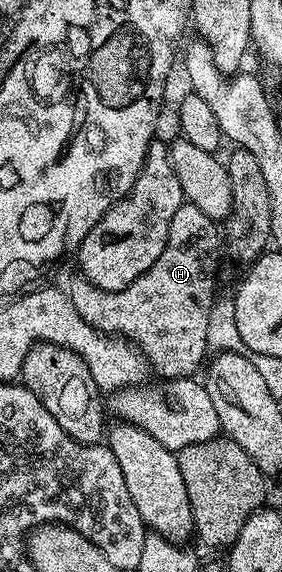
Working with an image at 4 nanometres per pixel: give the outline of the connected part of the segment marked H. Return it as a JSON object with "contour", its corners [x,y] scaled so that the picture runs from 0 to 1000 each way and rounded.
{"contour":[[[649,353],[638,367],[624,367],[624,381],[610,381],[582,444],[567,444],[567,451],[553,451],[553,458],[539,458],[539,465],[496,479],[468,500],[422,510],[387,510],[355,507],[355,500],[326,500],[326,493],[266,486],[241,502],[241,516],[284,556],[298,556],[312,570],[394,587],[429,587],[479,601],[514,622],[521,638],[589,657],[592,666],[674,661],[691,656],[688,649],[702,642],[702,649],[720,642],[738,622],[738,549],[766,523],[759,467],[773,462],[773,441],[780,448],[777,393],[695,360]]]}

